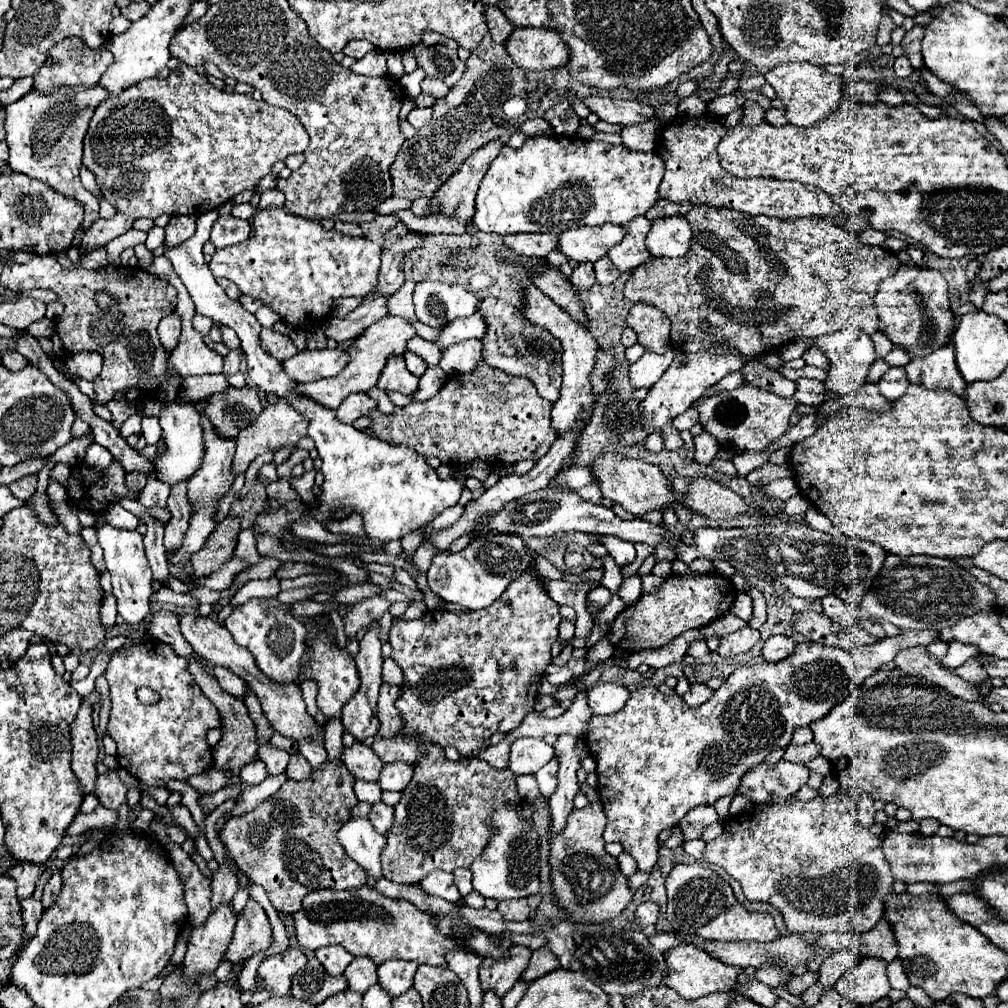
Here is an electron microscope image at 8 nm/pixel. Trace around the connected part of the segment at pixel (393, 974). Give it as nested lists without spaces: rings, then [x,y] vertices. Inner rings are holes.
[[[386,960],[378,966],[378,984],[388,992],[392,998],[408,992],[412,988],[412,978],[416,974],[416,962],[404,960]]]

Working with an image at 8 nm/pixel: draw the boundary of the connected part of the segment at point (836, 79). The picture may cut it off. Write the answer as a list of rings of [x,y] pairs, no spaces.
[[[810,62],[778,64],[776,68],[768,70],[764,74],[764,78],[776,90],[778,98],[782,98],[790,124],[796,124],[796,126],[818,124],[820,120],[824,120],[832,112],[836,112],[836,108],[840,106],[840,98],[842,98],[842,92],[840,92],[842,80],[840,80],[840,76],[832,76],[824,68],[814,66]]]

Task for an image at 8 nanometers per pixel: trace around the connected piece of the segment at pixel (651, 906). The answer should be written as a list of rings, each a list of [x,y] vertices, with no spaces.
[[[642,902],[634,912],[634,922],[642,928],[656,924],[656,920],[658,920],[658,904],[654,902]]]

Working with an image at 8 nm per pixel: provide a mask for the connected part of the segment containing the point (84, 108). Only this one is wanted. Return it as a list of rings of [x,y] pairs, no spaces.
[[[102,86],[92,88],[58,88],[54,94],[40,94],[30,90],[18,102],[6,106],[6,142],[10,148],[8,164],[14,172],[22,172],[30,178],[46,182],[54,192],[72,196],[72,200],[84,204],[86,229],[79,229],[72,246],[78,247],[82,234],[98,220],[99,201],[82,186],[82,140],[88,130],[88,122],[96,106],[106,98]]]

